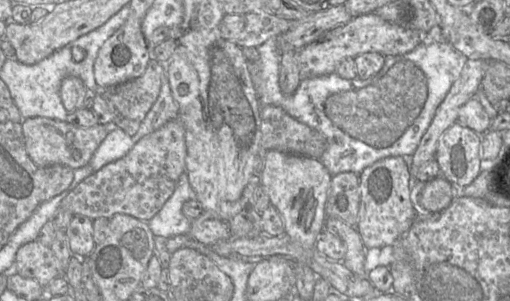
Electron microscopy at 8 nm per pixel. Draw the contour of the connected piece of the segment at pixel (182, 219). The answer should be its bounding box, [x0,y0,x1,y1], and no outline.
[147,172,196,238]

